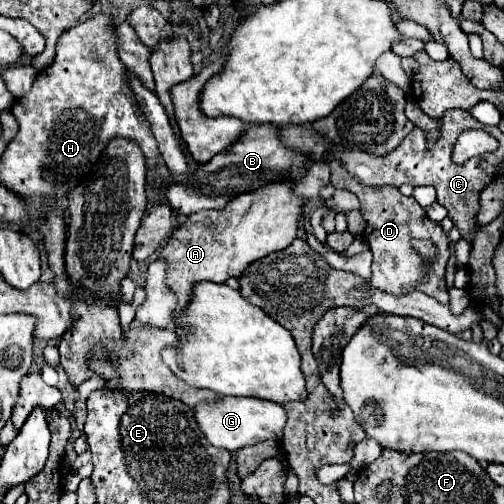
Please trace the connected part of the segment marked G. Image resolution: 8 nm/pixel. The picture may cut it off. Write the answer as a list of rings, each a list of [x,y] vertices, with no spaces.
[[[221,396],[217,402],[199,402],[195,408],[197,424],[201,426],[201,432],[205,438],[219,448],[225,448],[229,452],[235,452],[239,448],[259,444],[263,440],[281,440],[281,430],[287,422],[287,414],[281,404],[259,400],[259,398],[233,398],[233,396]]]

